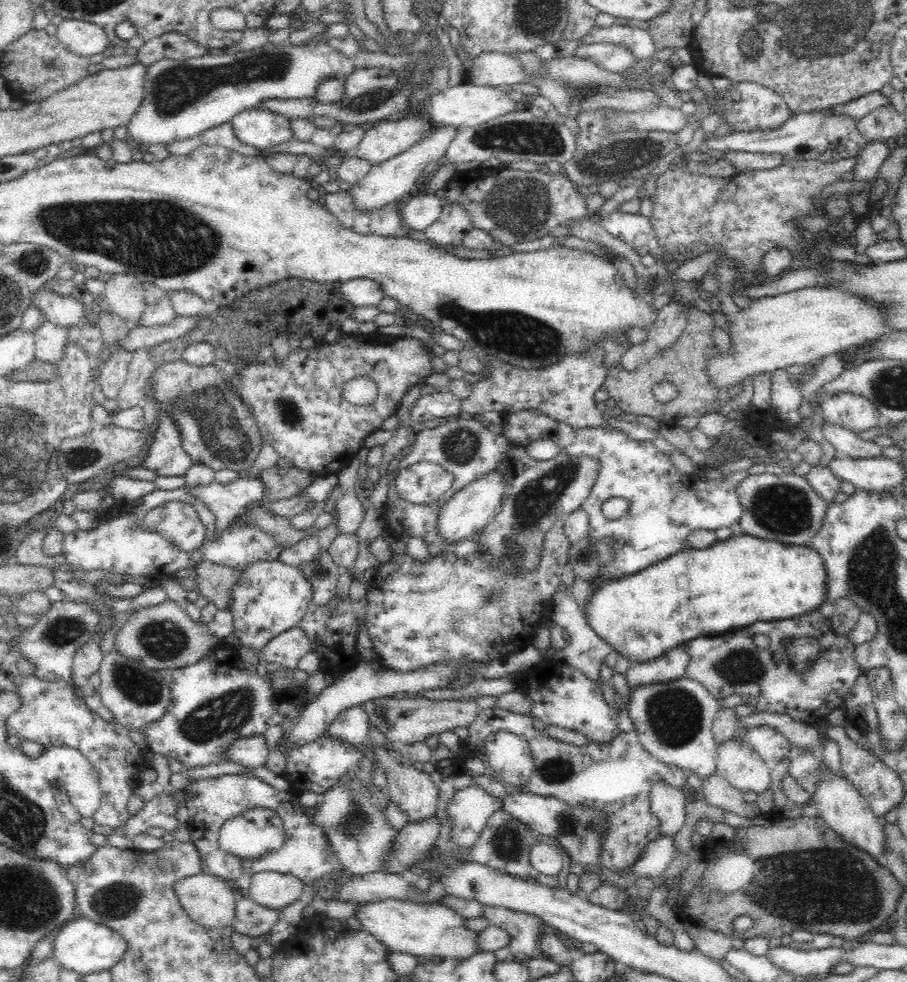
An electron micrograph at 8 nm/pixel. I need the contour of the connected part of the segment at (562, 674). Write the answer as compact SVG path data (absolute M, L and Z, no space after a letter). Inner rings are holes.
M548 658L539 664L535 664L526 672L524 679L520 678L520 689L526 692L533 702L533 715L541 720L544 725L556 725L574 732L582 733L589 741L608 742L611 741L619 731L616 729L617 710L610 707L602 693L597 690L597 685L583 672L568 664Z

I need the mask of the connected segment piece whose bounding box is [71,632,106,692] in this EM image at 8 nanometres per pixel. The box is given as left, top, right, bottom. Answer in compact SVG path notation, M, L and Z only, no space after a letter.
M98 632L88 640L87 646L83 646L73 656L72 678L75 685L86 692L91 691L88 678L99 671L100 663L104 654L98 648L101 644L102 636L106 632Z

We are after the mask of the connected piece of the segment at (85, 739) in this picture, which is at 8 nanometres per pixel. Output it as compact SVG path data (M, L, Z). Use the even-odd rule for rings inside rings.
M34 675L17 676L13 679L14 684L18 686L18 694L21 705L16 712L13 712L6 718L6 730L10 734L14 734L19 739L32 740L38 742L47 748L49 746L63 746L78 749L96 769L99 775L99 783L101 784L101 806L96 810L93 816L95 824L100 826L109 826L112 829L119 830L131 818L131 814L127 810L127 803L134 790L141 784L139 773L145 769L142 757L140 757L140 747L136 745L128 737L128 728L122 726L115 720L108 722L98 713L90 711L86 707L85 701L76 697L72 687L64 681L64 679L56 679L55 681L46 681L46 679L38 679Z

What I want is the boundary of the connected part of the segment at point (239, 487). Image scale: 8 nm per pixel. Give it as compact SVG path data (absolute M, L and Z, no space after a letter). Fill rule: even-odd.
M238 477L222 485L216 481L206 486L186 488L195 498L201 500L214 514L214 539L230 526L234 516L249 502L262 501L267 498L267 490L261 477Z

